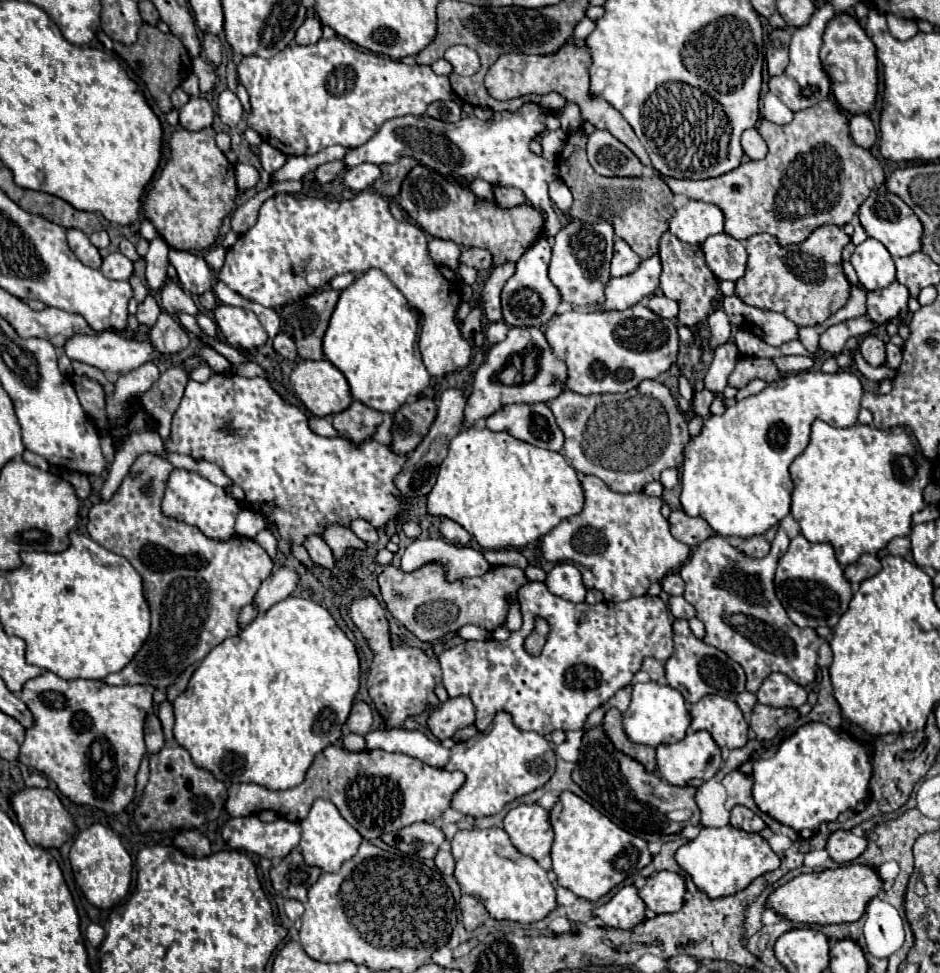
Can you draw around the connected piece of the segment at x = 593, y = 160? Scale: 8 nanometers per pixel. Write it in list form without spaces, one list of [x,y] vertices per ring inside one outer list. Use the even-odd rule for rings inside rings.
[[[593,130],[587,138],[587,158],[601,176],[641,176],[643,164],[611,132]]]

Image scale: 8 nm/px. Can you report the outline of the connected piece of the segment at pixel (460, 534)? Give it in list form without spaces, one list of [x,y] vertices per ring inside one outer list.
[[[441,518],[439,532],[441,532],[441,536],[443,536],[445,540],[449,540],[449,542],[453,542],[453,544],[459,544],[459,546],[465,546],[465,544],[471,540],[469,532],[467,532],[463,526],[459,526],[457,522],[449,520],[449,518]]]

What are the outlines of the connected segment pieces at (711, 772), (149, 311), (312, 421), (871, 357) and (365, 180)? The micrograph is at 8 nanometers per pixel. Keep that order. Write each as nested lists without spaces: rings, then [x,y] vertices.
[[[687,732],[687,736],[675,744],[657,746],[657,770],[663,780],[675,786],[701,786],[711,780],[721,766],[721,750],[713,742],[709,732]]]
[[[147,296],[147,300],[143,304],[139,304],[139,308],[137,308],[137,320],[139,320],[139,324],[143,324],[147,328],[151,328],[157,322],[159,314],[161,314],[161,308],[151,296]]]
[[[309,416],[309,428],[319,434],[319,436],[327,436],[327,438],[335,438],[337,430],[331,426],[331,422],[327,418],[317,418],[317,416]]]
[[[865,336],[859,350],[871,366],[883,366],[885,364],[885,344],[877,336]]]
[[[363,162],[363,164],[359,164],[359,166],[353,166],[353,168],[345,170],[341,182],[343,182],[349,190],[361,192],[361,190],[367,190],[367,186],[371,186],[379,176],[381,176],[379,166],[369,164],[369,162]]]

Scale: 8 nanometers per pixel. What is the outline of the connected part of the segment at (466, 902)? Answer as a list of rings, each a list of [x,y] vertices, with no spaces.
[[[461,896],[461,916],[463,916],[463,924],[465,930],[475,930],[483,924],[485,920],[485,906],[481,904],[481,900],[477,900],[475,896]]]

